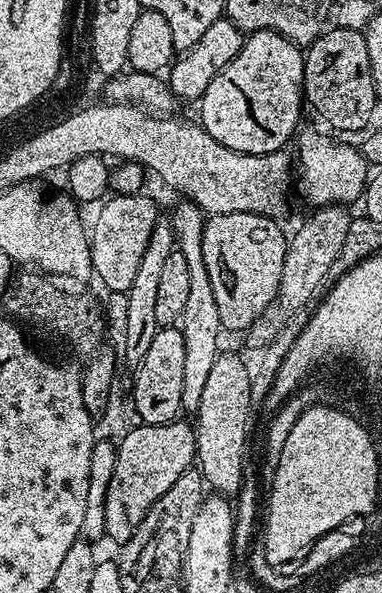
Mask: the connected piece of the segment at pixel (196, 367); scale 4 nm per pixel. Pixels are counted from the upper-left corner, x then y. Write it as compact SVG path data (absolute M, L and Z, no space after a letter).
M180 200L180 205L169 214L169 220L175 232L177 252L185 255L189 263L189 296L185 302L185 311L181 315L178 328L185 339L185 371L182 372L181 395L183 396L182 412L193 415L199 409L201 394L208 382L209 371L219 358L219 333L221 326L217 315L217 299L213 299L213 283L209 283L209 271L205 271L205 259L201 251L205 214L191 200Z

